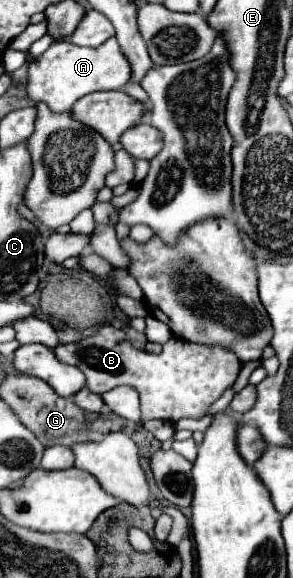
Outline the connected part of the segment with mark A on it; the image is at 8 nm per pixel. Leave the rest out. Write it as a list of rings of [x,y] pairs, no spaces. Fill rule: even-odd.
[[[110,37],[108,43],[102,43],[100,47],[78,47],[56,41],[38,59],[32,59],[28,67],[28,97],[36,103],[48,103],[52,111],[68,111],[80,97],[94,91],[122,89],[132,75],[130,63],[116,37]]]

